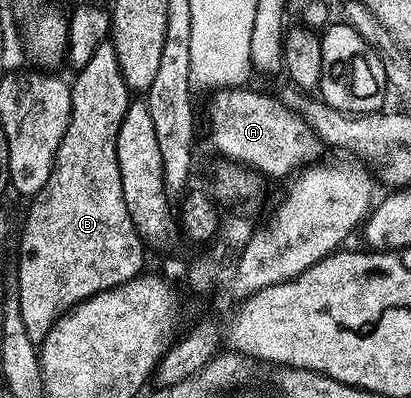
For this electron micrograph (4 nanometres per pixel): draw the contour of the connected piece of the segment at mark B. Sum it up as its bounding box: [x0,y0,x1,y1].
[16,44,145,343]

